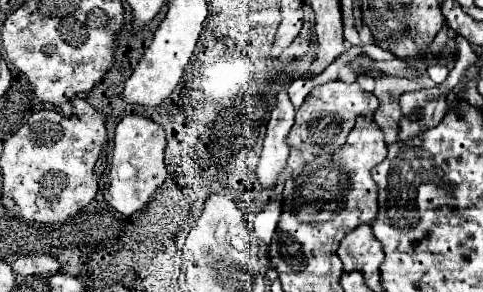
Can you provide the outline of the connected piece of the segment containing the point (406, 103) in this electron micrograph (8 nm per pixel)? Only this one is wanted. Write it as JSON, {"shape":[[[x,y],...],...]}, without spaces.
{"shape":[[[437,87],[409,91],[409,93],[401,95],[399,105],[401,105],[401,111],[403,111],[403,117],[401,117],[401,123],[399,123],[401,139],[407,139],[407,137],[413,137],[413,135],[417,135],[425,129],[435,127],[443,119],[443,115],[447,113],[447,93],[443,89],[437,89]]]}

